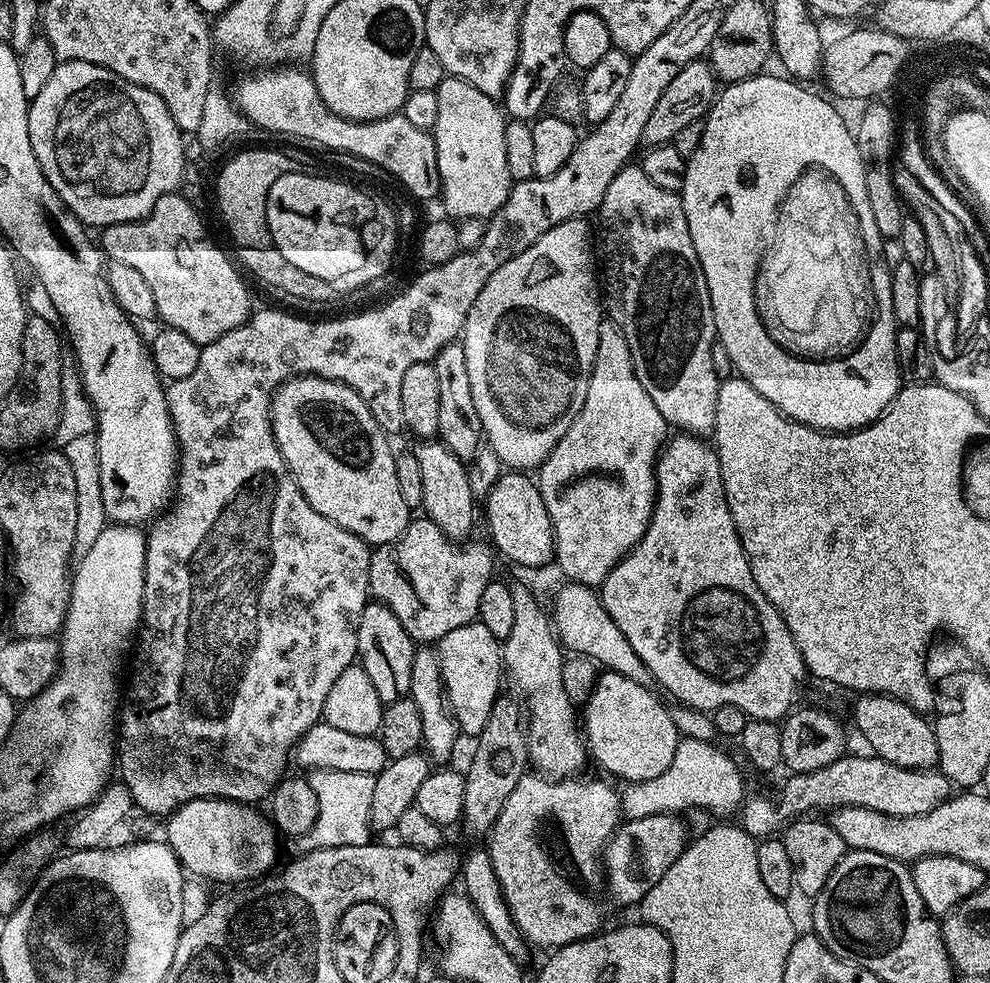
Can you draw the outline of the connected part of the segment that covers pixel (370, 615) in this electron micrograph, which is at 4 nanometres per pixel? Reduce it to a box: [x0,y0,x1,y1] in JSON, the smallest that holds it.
[356,602,417,705]

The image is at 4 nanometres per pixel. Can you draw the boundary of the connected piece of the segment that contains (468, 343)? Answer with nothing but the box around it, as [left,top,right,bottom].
[462,218,602,470]

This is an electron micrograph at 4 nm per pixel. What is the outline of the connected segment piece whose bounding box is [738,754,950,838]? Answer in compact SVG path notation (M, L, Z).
M845 754L838 762L803 774L792 774L771 800L768 796L749 795L738 809L739 827L757 838L775 837L789 822L809 814L824 814L834 808L864 806L882 814L913 816L926 814L950 796L947 778L938 770L903 768L886 762L881 756Z

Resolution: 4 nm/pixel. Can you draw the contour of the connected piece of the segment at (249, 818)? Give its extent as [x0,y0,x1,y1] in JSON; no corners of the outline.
[166,800,278,886]

